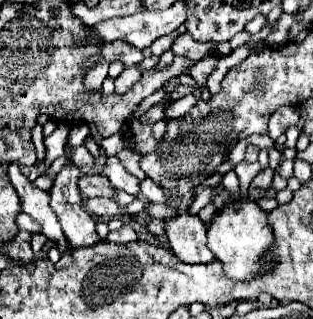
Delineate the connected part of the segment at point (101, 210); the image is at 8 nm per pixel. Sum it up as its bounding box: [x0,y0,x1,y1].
[85,197,145,217]

